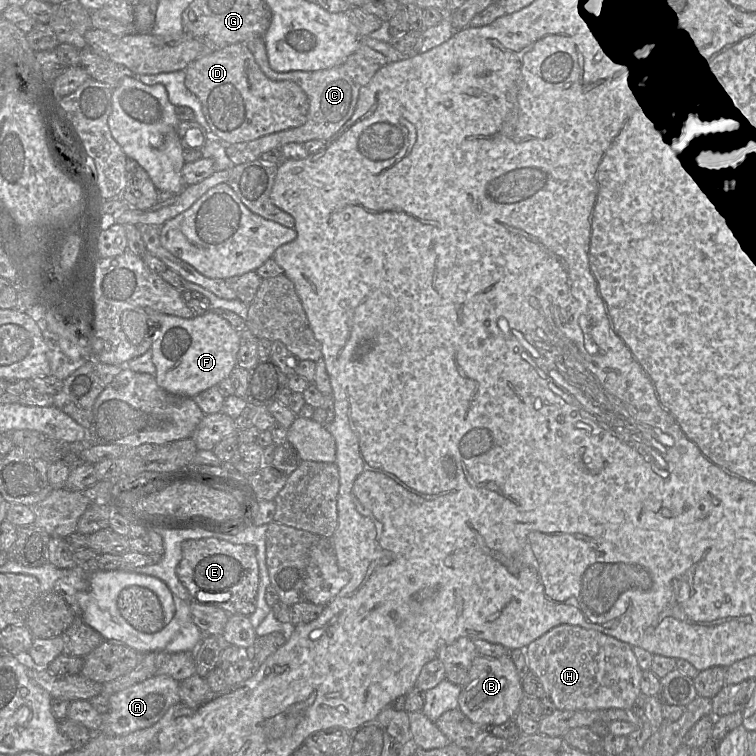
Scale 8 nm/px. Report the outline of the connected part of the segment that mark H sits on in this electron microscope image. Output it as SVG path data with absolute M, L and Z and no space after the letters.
M561 624L532 641L525 651L529 670L541 681L546 695L558 710L631 709L636 698L641 694L640 681L643 670L632 647L602 632Z

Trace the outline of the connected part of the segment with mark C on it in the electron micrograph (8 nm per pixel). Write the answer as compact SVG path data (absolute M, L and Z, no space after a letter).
M257 37L245 42L261 71L271 80L288 80L296 83L305 92L309 100L307 121L299 127L268 134L248 142L226 144L226 154L234 165L258 160L271 149L280 149L285 144L305 143L309 140L326 141L335 135L352 116L358 100L360 89L366 86L375 73L388 63L380 52L365 45L360 38L356 51L342 63L318 71L276 72L269 66L264 37Z

